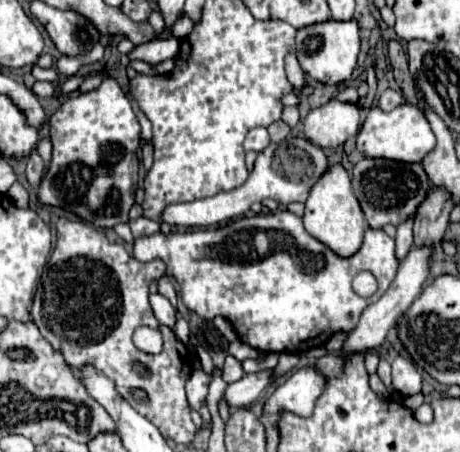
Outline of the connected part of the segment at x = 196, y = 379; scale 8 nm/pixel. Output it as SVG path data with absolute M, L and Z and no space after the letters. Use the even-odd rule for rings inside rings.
M195 368L187 380L187 398L189 398L189 404L191 408L197 408L203 404L205 396L207 396L207 388L209 388L209 382L213 380L215 376L215 370L213 374L207 374L203 368Z

